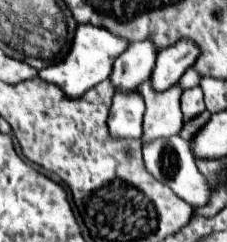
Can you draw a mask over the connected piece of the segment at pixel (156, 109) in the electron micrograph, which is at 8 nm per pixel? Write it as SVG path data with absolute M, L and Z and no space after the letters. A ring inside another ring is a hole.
M148 79L140 85L138 91L142 93L142 97L146 101L142 141L178 135L182 129L182 125L180 125L180 95L184 89L176 83L166 91L156 91L156 89L152 89L152 83Z

